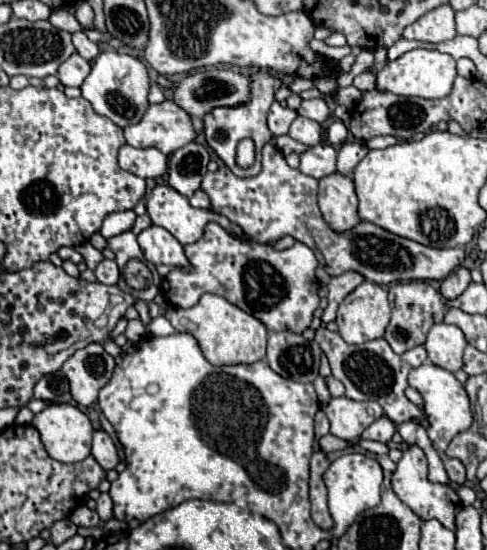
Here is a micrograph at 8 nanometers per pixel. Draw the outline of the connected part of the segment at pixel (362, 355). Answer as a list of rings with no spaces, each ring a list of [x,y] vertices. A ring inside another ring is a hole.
[[[319,327],[315,331],[315,341],[329,357],[333,377],[345,385],[345,397],[355,399],[355,401],[377,401],[385,409],[385,415],[389,419],[393,419],[395,423],[427,419],[427,415],[423,415],[423,411],[405,397],[409,371],[427,361],[427,351],[423,345],[419,345],[411,351],[405,351],[403,355],[397,355],[397,353],[393,353],[393,349],[389,347],[389,343],[385,339],[367,341],[363,345],[349,345],[343,341],[343,337],[339,333],[333,333],[325,327]]]

